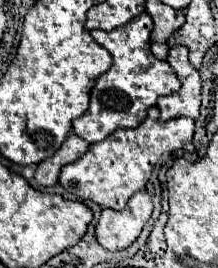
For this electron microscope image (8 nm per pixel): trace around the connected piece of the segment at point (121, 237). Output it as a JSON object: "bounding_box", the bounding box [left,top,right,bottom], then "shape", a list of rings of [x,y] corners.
{"bounding_box":[95,191,153,251],"shape":[[[137,191],[131,195],[123,211],[103,209],[97,225],[95,237],[109,251],[127,249],[141,233],[143,225],[151,217],[153,203],[147,191]]]}

